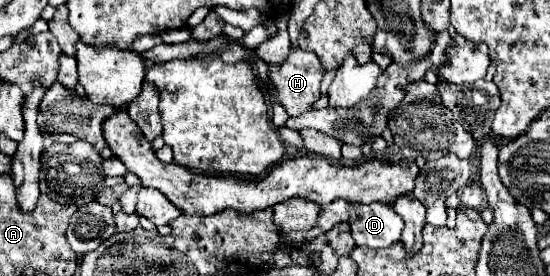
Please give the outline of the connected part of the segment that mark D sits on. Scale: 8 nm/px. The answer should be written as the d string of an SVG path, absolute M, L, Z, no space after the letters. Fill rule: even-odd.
M353 202L349 210L351 236L359 246L389 246L399 242L403 220L387 202L359 204Z

